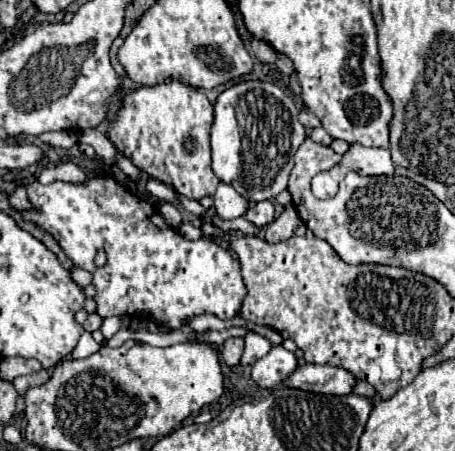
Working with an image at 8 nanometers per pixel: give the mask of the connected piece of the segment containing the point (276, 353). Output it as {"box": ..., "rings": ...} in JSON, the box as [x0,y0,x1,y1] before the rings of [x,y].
{"box":[251,345,297,387],"rings":[[[275,345],[265,357],[255,361],[251,377],[259,387],[275,387],[279,385],[293,369],[297,367],[297,357],[283,349],[283,345]]]}

